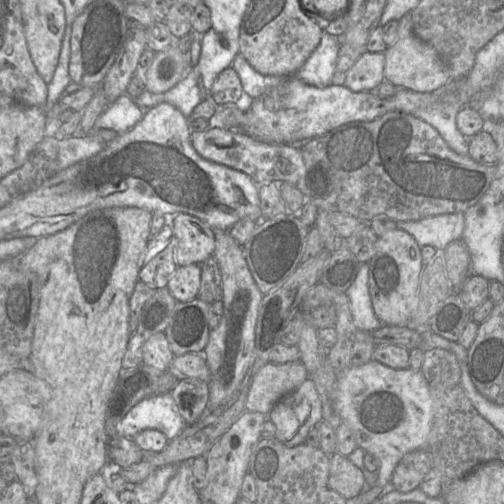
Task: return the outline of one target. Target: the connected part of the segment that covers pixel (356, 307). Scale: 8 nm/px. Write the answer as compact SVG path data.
M361 263L354 282L347 289L354 324L357 329L374 331L380 329L381 321L377 318L369 292L369 264Z

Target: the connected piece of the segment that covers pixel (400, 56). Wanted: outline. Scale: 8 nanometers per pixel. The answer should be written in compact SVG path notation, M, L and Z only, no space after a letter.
M411 13L399 20L397 40L392 46L387 47L384 55L384 78L398 88L406 88L415 92L433 92L451 81L449 68L436 50L415 35Z

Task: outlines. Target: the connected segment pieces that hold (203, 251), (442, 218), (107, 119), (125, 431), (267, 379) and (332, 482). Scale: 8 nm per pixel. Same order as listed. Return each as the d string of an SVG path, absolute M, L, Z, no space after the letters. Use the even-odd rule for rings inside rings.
M187 213L172 216L176 236L175 259L178 266L201 265L214 253L216 231L201 219Z
M464 213L442 214L417 221L397 222L420 247L430 245L445 249L452 241L461 239L464 230Z
M127 94L121 95L96 120L94 129L111 129L122 134L132 129L142 118L140 108Z
M170 392L142 399L118 423L118 437L133 439L145 429L157 429L170 441L186 426Z
M301 360L282 364L268 362L253 377L246 411L268 415L281 398L299 387L309 376Z
M339 452L330 455L329 487L346 500L368 490L363 471Z

